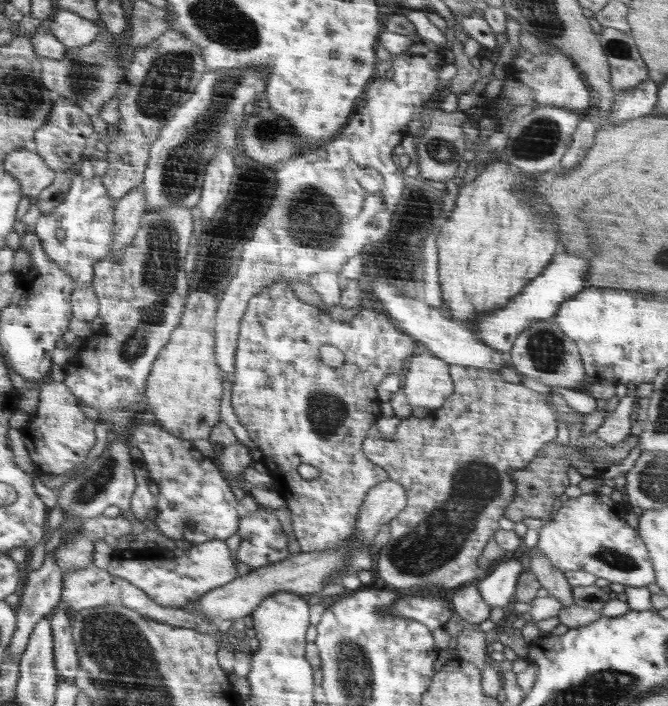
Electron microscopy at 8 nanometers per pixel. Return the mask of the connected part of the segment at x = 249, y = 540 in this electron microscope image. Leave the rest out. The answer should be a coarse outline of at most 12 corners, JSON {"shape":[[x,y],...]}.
{"shape":[[270,507],[240,519],[236,558],[250,570],[290,556]]}

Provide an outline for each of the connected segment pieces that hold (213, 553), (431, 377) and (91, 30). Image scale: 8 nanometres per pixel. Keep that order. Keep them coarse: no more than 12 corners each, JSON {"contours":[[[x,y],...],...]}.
{"contours":[[[224,540],[107,568],[164,607],[234,581]],[[428,350],[402,377],[412,408],[440,408],[452,394],[449,365]],[[60,9],[50,23],[69,49],[100,36],[92,19]]]}

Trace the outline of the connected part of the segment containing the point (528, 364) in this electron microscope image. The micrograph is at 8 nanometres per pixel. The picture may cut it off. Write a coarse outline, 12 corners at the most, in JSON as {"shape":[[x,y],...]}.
{"shape":[[554,318],[531,323],[510,367],[547,387],[581,390],[585,365]]}

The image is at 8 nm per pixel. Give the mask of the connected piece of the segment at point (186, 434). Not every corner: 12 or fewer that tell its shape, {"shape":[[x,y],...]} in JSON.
{"shape":[[187,300],[147,395],[158,421],[209,439],[224,396],[218,300]]}

